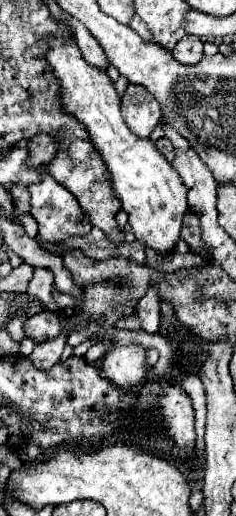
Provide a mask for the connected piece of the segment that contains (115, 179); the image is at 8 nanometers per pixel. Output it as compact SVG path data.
M47 35L45 41L49 43L47 61L61 81L61 103L69 115L85 123L95 149L109 169L113 191L121 199L121 207L129 213L135 239L163 257L171 255L179 241L183 215L189 211L187 187L183 187L177 171L155 149L151 139L139 139L127 129L121 115L121 99L105 71L91 67L75 41L63 43L55 35Z

